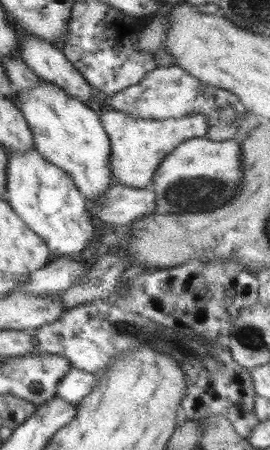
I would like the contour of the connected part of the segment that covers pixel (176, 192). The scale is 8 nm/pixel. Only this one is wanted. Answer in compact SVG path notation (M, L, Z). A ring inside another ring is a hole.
M206 136L183 141L169 153L152 176L155 213L194 214L216 210L234 198L242 180L241 144L234 140L212 141Z

